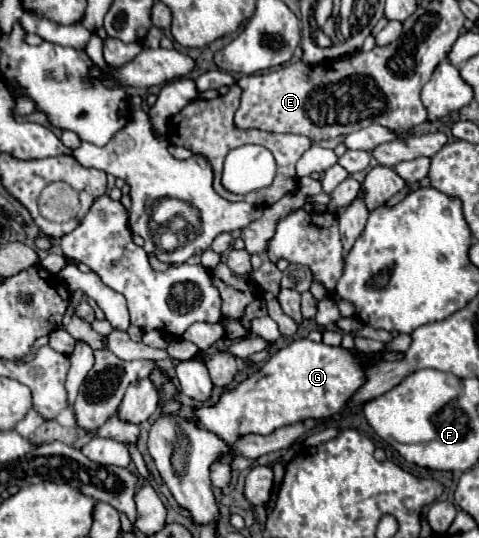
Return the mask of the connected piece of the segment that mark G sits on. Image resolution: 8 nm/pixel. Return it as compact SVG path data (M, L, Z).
M308 338L294 340L272 354L254 374L242 380L236 388L224 390L216 404L194 408L196 422L218 434L224 442L234 444L246 434L272 434L276 428L306 420L306 418L332 418L346 412L346 402L364 384L364 360L370 354L358 358L342 346L316 344Z

